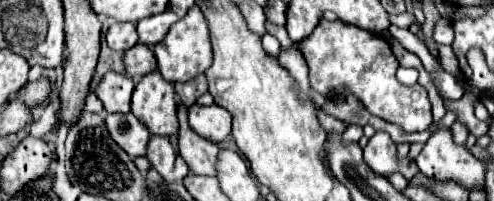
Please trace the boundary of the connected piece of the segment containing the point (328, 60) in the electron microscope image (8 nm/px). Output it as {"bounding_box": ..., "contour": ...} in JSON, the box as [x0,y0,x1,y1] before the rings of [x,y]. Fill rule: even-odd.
{"bounding_box":[302,18,432,132],"contour":[[[322,18],[316,32],[302,40],[302,54],[310,68],[310,84],[322,96],[328,96],[338,86],[346,86],[370,114],[400,126],[404,132],[420,132],[432,124],[426,90],[420,84],[402,86],[396,80],[398,60],[382,36],[374,36],[340,20],[328,22]]]}

